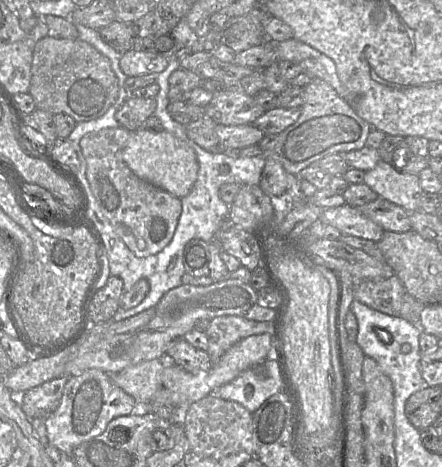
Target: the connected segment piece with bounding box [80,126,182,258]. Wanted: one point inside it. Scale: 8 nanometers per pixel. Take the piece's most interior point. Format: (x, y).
(145, 217)

